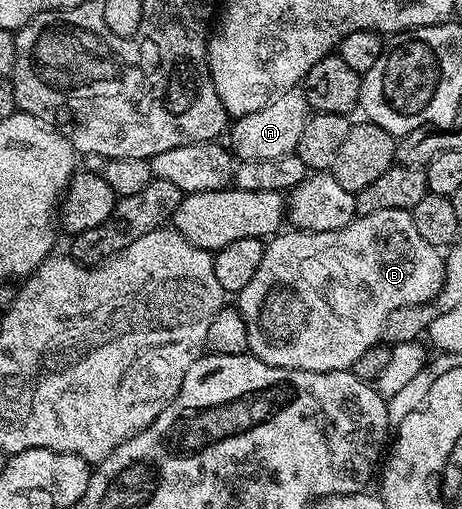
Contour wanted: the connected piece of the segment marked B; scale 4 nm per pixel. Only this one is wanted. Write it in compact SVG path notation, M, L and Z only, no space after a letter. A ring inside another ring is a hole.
M411 210L360 214L349 226L334 232L295 228L287 232L277 233L265 245L258 272L238 295L238 309L246 320L247 353L271 366L310 372L351 370L366 348L384 338L386 316L394 308L430 302L444 283L445 255L418 233Z

